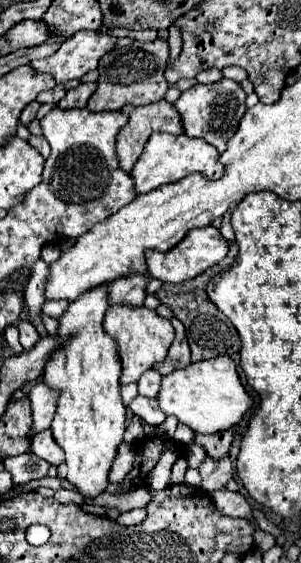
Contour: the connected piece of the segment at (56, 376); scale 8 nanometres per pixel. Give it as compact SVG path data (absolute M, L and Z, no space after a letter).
M96 286L70 302L68 310L58 318L60 348L44 364L42 382L58 390L58 406L52 420L52 434L66 454L68 476L80 494L98 496L108 484L108 470L114 462L116 448L122 442L126 428L126 408L120 396L120 356L116 340L110 338L102 326L108 310L108 286Z

